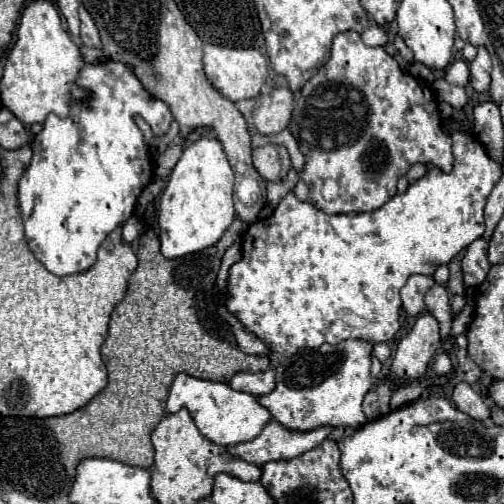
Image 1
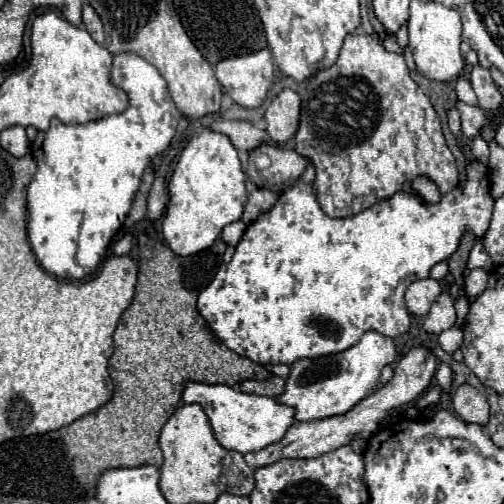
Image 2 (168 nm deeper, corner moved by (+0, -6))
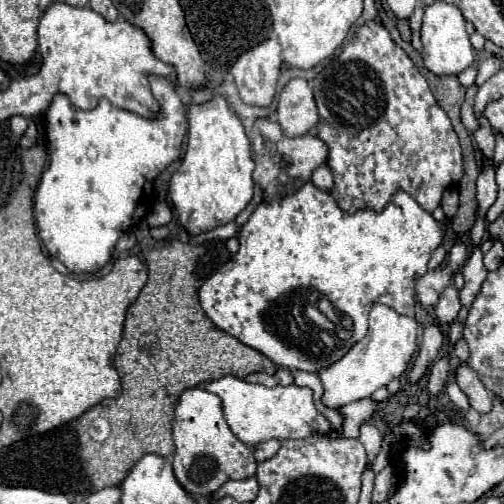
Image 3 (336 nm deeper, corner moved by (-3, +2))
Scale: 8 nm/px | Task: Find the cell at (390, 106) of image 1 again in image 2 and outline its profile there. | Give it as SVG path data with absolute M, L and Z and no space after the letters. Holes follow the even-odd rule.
M364 32L348 34L336 64L320 70L306 84L300 126L292 146L300 156L306 156L314 164L316 178L312 182L312 190L320 208L330 218L354 216L376 202L394 196L404 182L410 182L410 178L416 176L428 176L434 180L442 194L450 192L458 184L456 158L446 146L442 126L430 98L410 78L404 58L400 54L386 52L384 46L378 44L376 36Z

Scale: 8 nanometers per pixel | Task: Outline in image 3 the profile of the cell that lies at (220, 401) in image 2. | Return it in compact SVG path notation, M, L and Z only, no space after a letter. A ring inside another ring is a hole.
M223 376L209 384L203 384L205 390L221 396L225 420L231 432L245 444L257 446L265 440L289 440L289 438L307 438L315 432L329 432L331 422L315 408L313 390L297 384L267 388L261 384L249 384L235 376Z

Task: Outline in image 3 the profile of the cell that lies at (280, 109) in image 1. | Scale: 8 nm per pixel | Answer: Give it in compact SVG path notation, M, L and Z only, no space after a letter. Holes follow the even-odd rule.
M303 78L289 80L289 84L279 96L277 114L281 128L289 138L307 134L317 126L319 122L317 104L313 100L313 90L307 80Z

